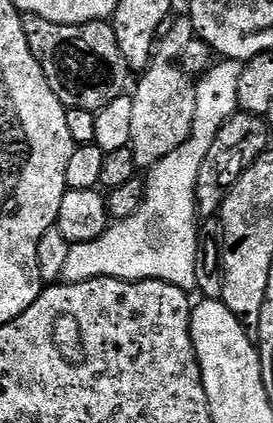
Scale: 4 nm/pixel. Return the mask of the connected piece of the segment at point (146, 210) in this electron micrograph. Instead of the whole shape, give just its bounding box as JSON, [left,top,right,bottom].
[62,59,243,290]

